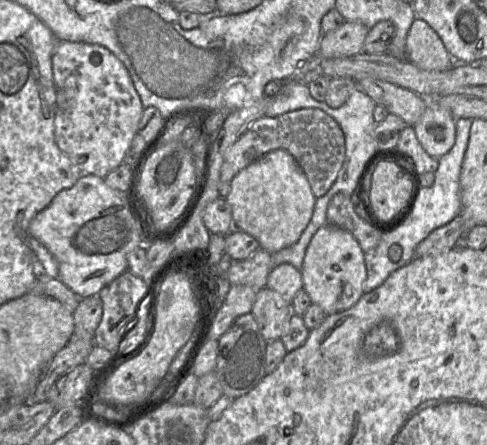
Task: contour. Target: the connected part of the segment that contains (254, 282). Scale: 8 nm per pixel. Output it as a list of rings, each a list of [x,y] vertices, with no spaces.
[[[260,248],[247,259],[233,261],[228,269],[228,279],[231,285],[246,285],[255,290],[260,290],[266,287],[271,269],[272,254]]]

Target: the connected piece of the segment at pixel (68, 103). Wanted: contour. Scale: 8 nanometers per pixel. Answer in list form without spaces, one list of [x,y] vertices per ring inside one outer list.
[[[58,41],[52,56],[52,68],[56,90],[55,142],[79,166],[83,175],[92,174],[104,179],[122,164],[144,110],[131,76],[109,49],[84,42]]]

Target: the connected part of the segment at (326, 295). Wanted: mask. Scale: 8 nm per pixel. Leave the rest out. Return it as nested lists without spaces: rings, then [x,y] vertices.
[[[326,224],[313,235],[306,249],[303,265],[303,289],[311,302],[320,306],[326,315],[351,308],[361,298],[367,277],[364,251],[356,238],[347,230]]]

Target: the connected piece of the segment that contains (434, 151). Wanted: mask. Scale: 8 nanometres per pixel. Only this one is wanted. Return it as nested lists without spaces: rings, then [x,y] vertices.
[[[427,100],[426,110],[413,127],[423,149],[437,159],[449,152],[455,143],[456,118],[441,107],[437,100]]]

